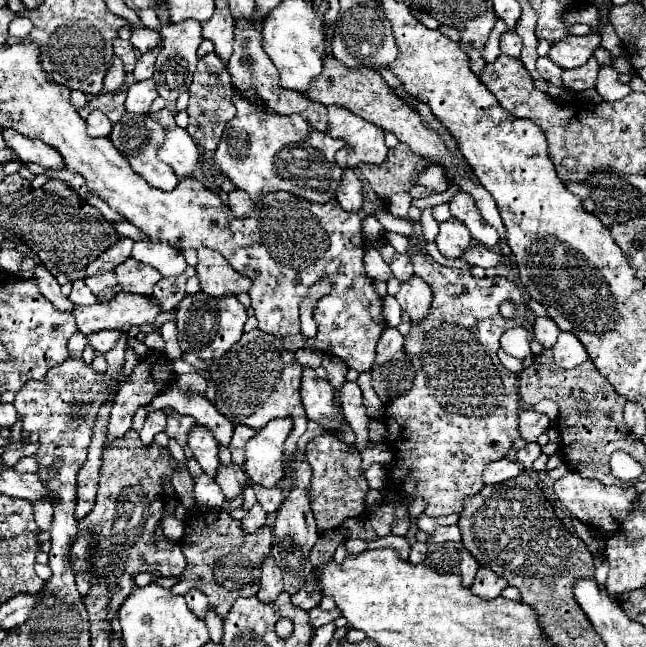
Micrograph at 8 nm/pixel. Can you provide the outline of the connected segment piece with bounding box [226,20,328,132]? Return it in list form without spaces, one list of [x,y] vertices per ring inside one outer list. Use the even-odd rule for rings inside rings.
[[[236,20],[236,24],[234,24],[234,54],[230,56],[226,68],[228,68],[228,72],[232,76],[232,84],[236,88],[240,88],[242,92],[248,92],[248,94],[254,94],[254,96],[262,98],[262,102],[266,106],[270,106],[276,114],[300,114],[304,120],[314,124],[320,132],[326,132],[326,128],[328,128],[326,106],[308,100],[302,92],[284,90],[280,86],[278,70],[274,68],[272,60],[264,52],[262,34],[260,34],[260,30],[254,28],[254,24],[250,20]]]

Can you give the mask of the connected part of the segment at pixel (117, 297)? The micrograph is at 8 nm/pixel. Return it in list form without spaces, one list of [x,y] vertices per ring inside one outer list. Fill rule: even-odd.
[[[118,292],[106,302],[96,302],[92,306],[74,306],[72,314],[82,334],[120,330],[128,332],[130,326],[142,326],[154,322],[160,308],[156,300],[148,302],[140,294]]]

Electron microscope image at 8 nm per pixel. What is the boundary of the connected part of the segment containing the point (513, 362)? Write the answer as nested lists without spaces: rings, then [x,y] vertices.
[[[500,350],[500,352],[498,352],[498,358],[500,358],[500,362],[502,362],[508,370],[512,370],[512,372],[516,372],[516,374],[524,370],[522,360],[520,360],[520,358],[514,358],[514,356],[508,356],[508,354],[504,354],[504,350]]]

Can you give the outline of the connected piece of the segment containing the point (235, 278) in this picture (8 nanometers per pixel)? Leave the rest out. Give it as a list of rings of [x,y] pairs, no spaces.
[[[202,248],[198,250],[198,264],[196,264],[196,274],[200,280],[202,292],[214,298],[224,298],[226,294],[240,294],[248,292],[250,280],[236,272],[220,252]]]

